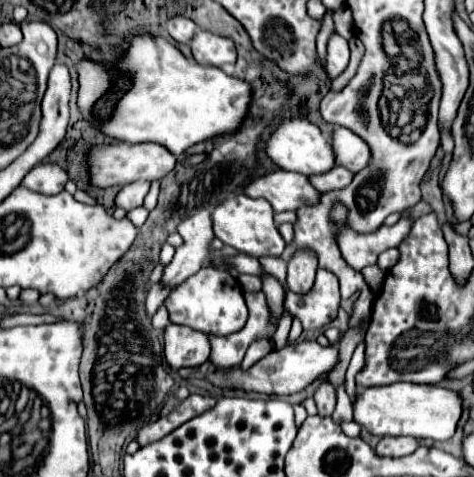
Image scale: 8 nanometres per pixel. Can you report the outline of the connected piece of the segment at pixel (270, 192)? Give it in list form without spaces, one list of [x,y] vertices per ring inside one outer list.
[[[275,170],[265,176],[257,176],[251,180],[251,184],[247,184],[243,194],[249,198],[265,198],[271,202],[275,212],[297,210],[299,206],[319,202],[319,192],[311,186],[307,176],[287,170]]]

